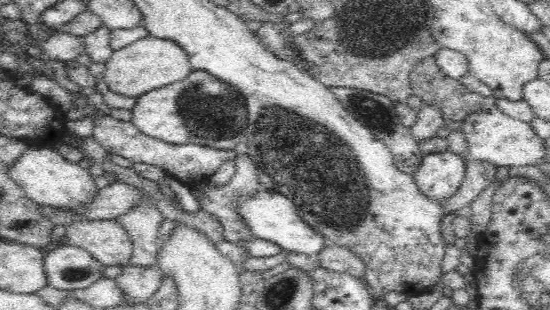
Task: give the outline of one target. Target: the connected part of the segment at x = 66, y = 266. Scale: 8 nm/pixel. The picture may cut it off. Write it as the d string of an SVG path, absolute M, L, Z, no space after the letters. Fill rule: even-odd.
M66 243L47 248L44 256L47 285L65 291L84 289L106 278L105 267L86 249Z

